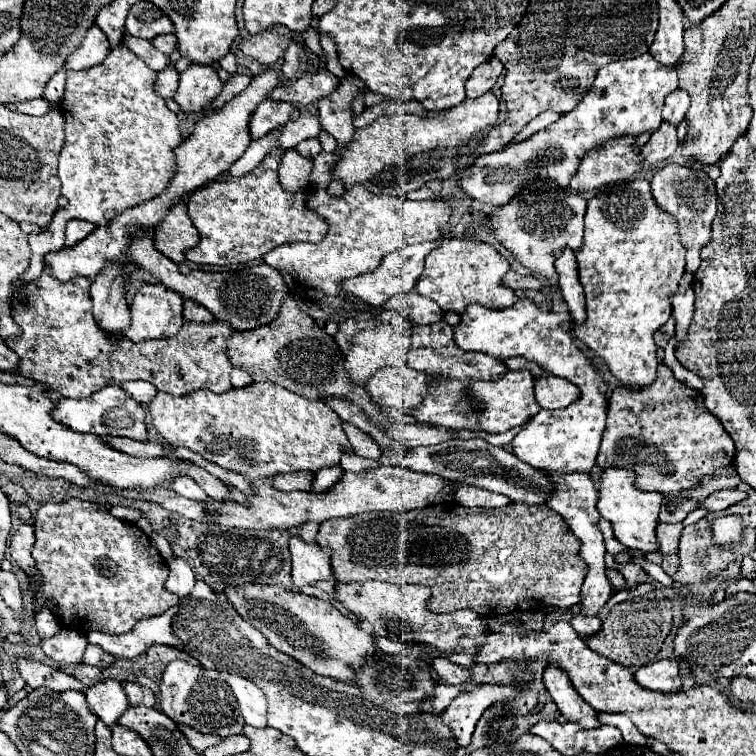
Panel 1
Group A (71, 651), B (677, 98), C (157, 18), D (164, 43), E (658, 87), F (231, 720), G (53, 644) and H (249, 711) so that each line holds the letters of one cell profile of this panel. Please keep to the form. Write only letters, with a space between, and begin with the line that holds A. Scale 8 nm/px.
A G
B
C
D
E
F
H

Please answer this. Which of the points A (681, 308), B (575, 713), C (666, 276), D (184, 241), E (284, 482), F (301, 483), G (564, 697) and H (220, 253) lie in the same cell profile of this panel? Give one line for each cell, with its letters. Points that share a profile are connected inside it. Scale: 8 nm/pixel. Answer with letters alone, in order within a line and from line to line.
A
B G
C
D
E F
H

